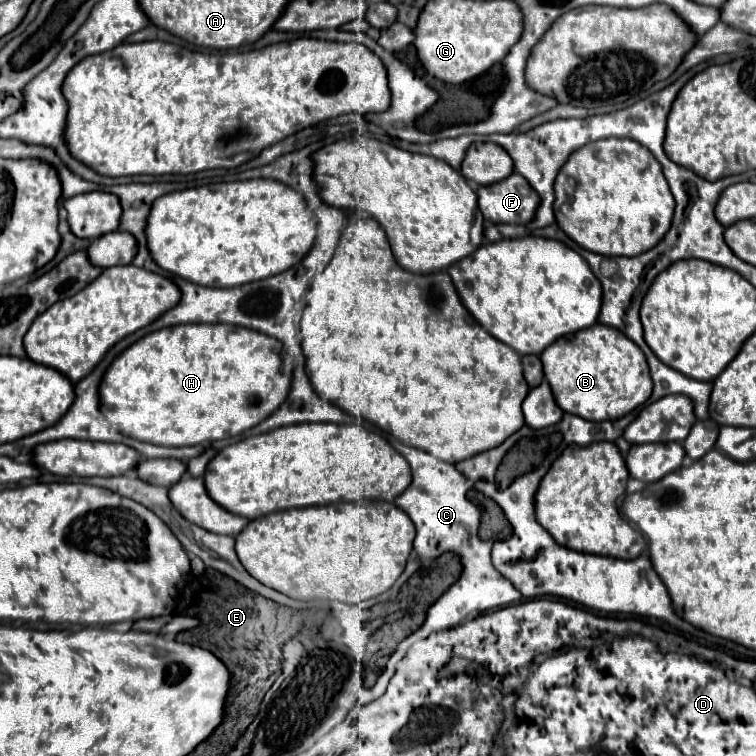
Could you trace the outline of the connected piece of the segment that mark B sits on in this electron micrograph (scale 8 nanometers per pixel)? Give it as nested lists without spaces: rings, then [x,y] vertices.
[[[595,323],[577,333],[559,337],[541,353],[541,361],[543,361],[545,381],[551,385],[557,405],[565,413],[573,413],[589,421],[619,419],[625,413],[639,407],[641,403],[645,403],[651,395],[651,377],[649,377],[649,367],[647,367],[643,351],[629,337],[619,333],[619,329],[613,329],[609,325]]]

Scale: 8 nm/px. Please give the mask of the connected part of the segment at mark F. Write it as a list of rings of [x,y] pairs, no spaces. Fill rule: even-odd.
[[[519,175],[477,189],[477,201],[483,217],[491,223],[521,223],[527,225],[539,205],[539,195]]]

